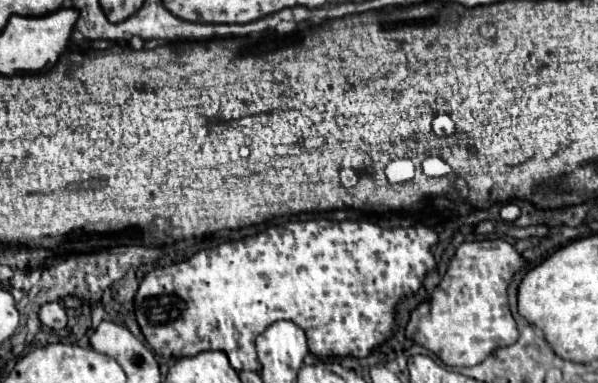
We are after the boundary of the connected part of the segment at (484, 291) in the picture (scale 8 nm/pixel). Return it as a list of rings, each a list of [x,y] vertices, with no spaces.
[[[493,239],[461,243],[449,261],[445,277],[435,287],[432,296],[411,311],[405,327],[405,337],[413,343],[433,351],[449,367],[469,367],[481,363],[493,349],[505,347],[517,341],[519,331],[509,311],[507,285],[517,269],[523,267],[523,257],[505,240]]]

